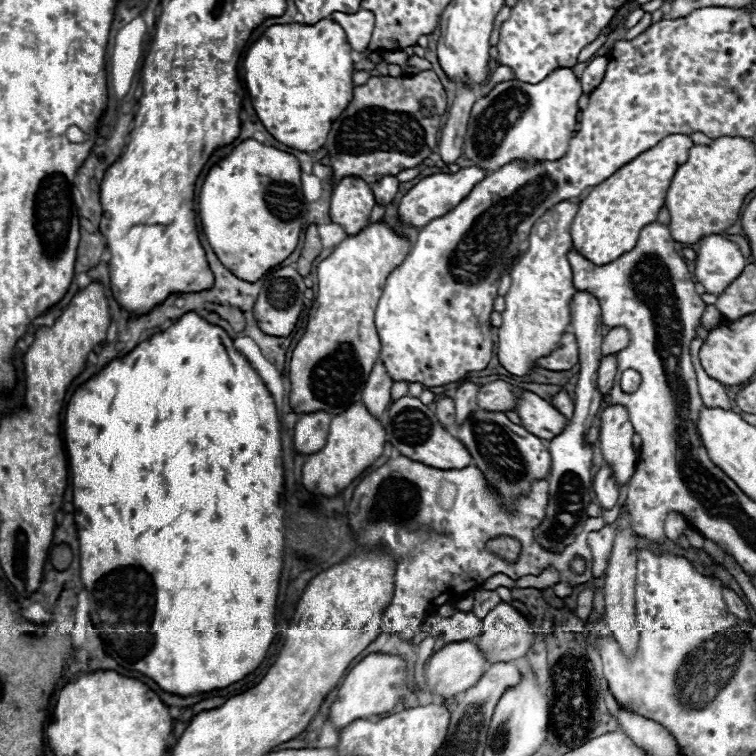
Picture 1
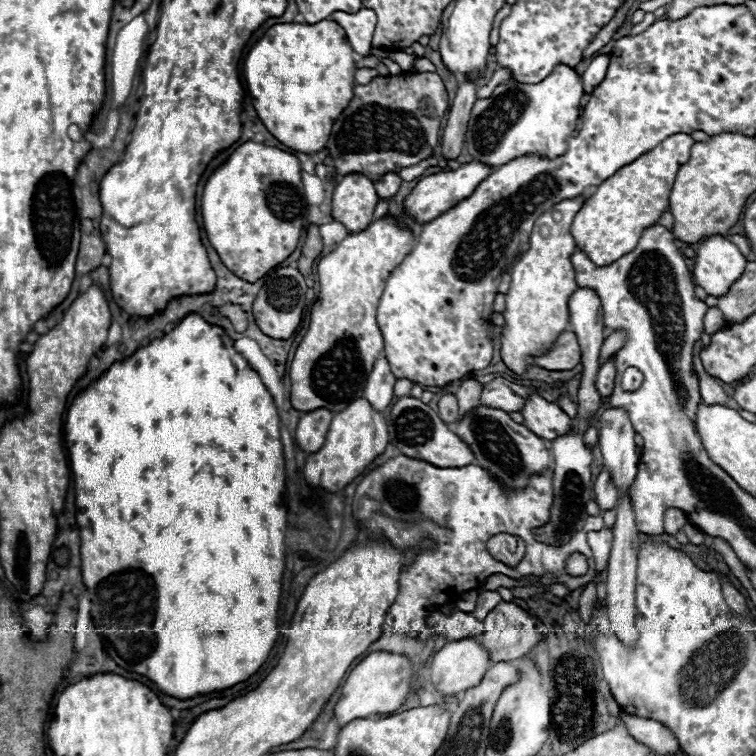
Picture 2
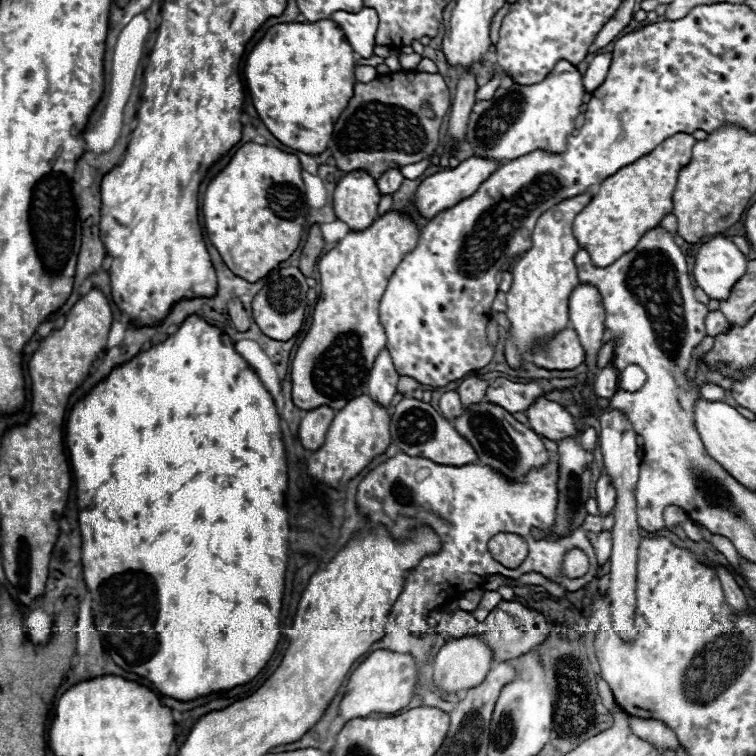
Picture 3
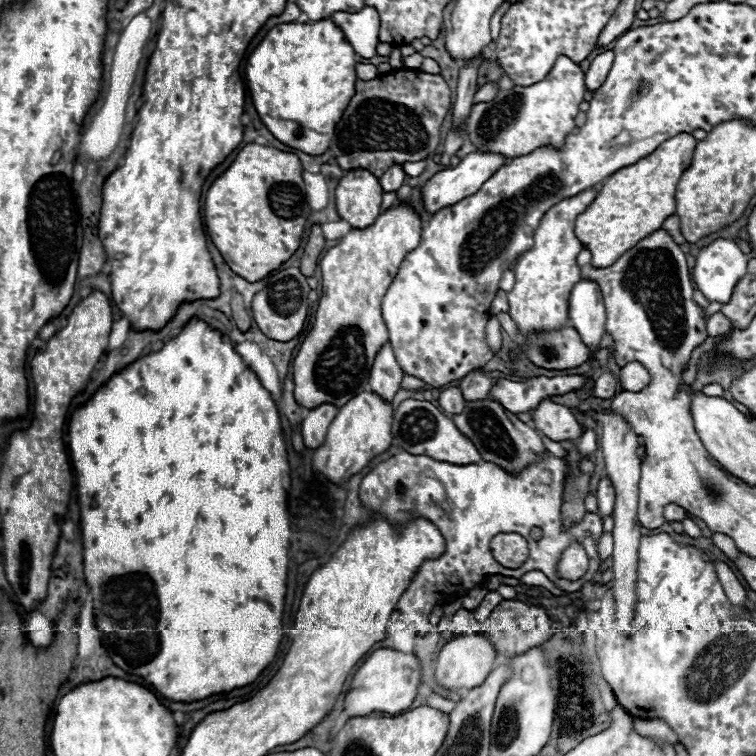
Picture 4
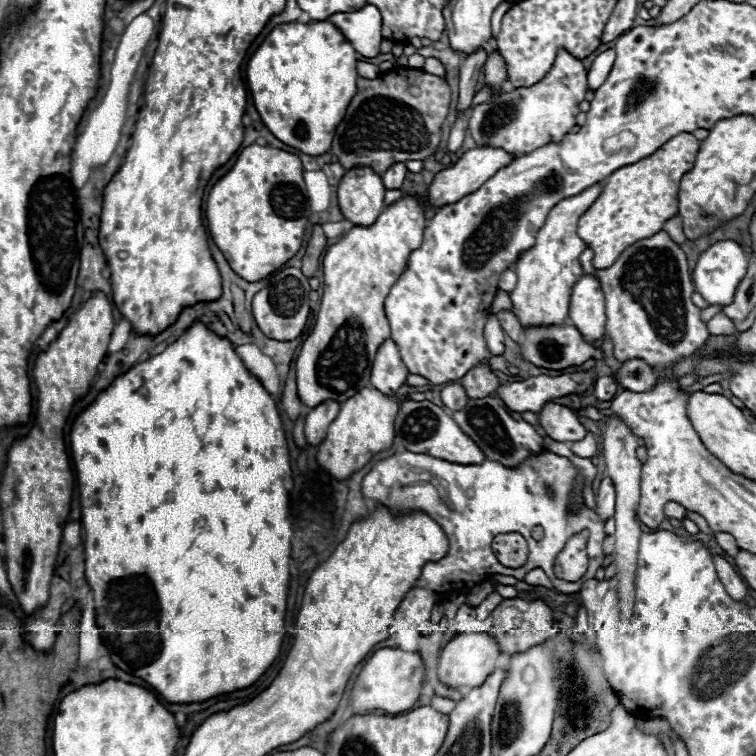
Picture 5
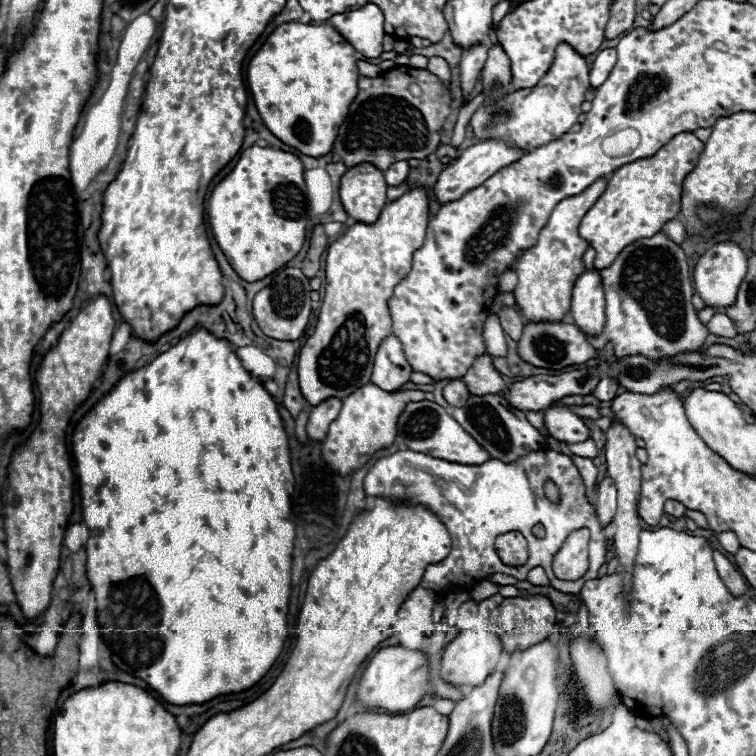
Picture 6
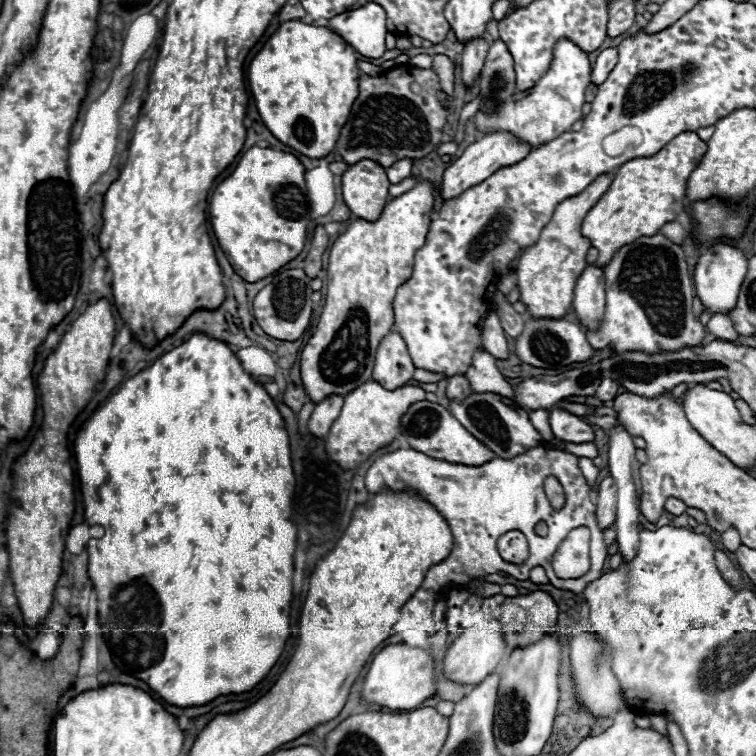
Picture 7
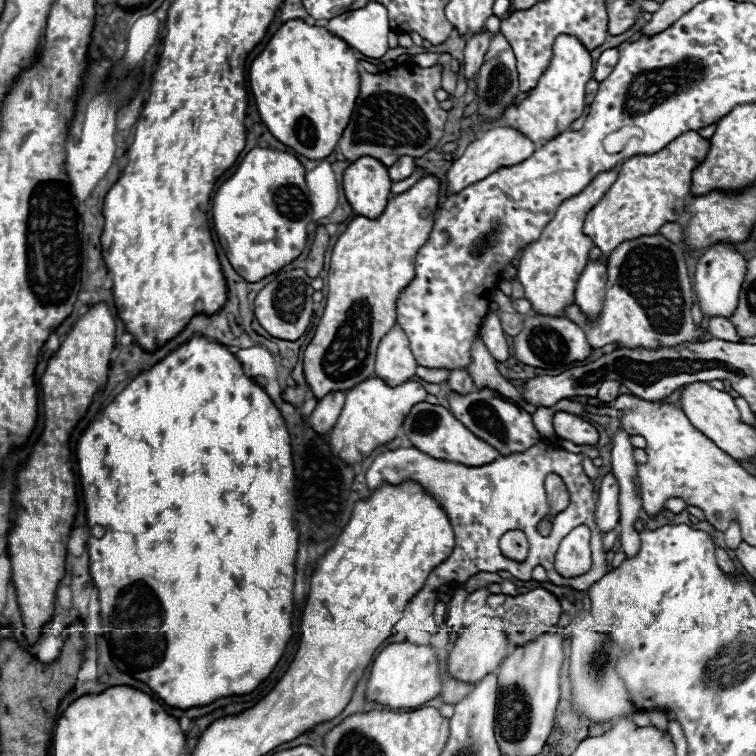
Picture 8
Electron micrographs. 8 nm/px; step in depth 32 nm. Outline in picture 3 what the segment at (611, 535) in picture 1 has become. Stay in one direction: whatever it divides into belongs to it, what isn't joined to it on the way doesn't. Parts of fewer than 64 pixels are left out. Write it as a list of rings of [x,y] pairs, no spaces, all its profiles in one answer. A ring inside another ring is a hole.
[[[602,530],[600,534],[588,534],[588,538],[592,542],[598,566],[604,566],[606,560],[610,558],[610,548],[612,548],[612,544],[610,544],[610,532]]]

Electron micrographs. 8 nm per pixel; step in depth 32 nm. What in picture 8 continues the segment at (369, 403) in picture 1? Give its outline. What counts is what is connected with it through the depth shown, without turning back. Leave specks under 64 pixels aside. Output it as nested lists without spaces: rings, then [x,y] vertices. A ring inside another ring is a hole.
[[[394,326],[378,344],[374,376],[382,378],[388,386],[398,386],[400,382],[414,378],[416,368],[406,334]]]

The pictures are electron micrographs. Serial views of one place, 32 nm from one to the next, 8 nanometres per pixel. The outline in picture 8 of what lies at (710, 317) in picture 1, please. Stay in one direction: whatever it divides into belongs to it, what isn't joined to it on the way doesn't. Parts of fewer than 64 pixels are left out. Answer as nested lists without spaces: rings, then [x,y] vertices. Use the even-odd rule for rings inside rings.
[[[714,316],[710,322],[708,322],[708,332],[714,336],[714,338],[720,338],[720,340],[728,340],[728,342],[738,342],[738,334],[736,334],[736,328],[732,326],[732,322],[728,318],[722,318],[722,316]]]

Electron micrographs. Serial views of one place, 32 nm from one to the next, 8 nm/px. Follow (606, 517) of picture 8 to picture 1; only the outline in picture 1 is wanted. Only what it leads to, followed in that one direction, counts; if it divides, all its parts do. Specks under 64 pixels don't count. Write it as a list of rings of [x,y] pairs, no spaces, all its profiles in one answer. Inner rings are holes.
[[[602,464],[602,468],[594,476],[594,492],[598,498],[598,504],[602,508],[612,508],[618,500],[618,484],[612,476],[612,468],[608,464]]]

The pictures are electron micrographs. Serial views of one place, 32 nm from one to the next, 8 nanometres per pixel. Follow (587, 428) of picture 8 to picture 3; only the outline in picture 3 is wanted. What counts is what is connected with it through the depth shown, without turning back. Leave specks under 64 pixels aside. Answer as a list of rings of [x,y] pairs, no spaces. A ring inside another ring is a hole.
[[[536,398],[536,402],[530,404],[524,414],[528,416],[530,428],[548,440],[560,440],[578,432],[574,418],[560,404],[546,398]]]

